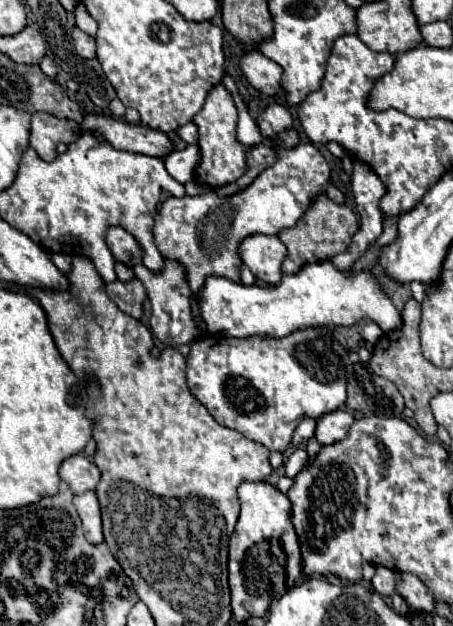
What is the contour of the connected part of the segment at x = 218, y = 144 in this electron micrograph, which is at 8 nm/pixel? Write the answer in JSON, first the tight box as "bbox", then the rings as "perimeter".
{"bbox":[192,84,250,188],"perimeter":[[[218,84],[210,90],[202,110],[192,118],[198,128],[198,148],[200,148],[200,162],[194,172],[194,180],[200,186],[216,188],[226,186],[228,182],[236,182],[240,174],[244,174],[246,154],[250,146],[244,146],[236,138],[236,124],[238,124],[238,108],[234,104],[232,94],[226,90],[224,84]]]}

